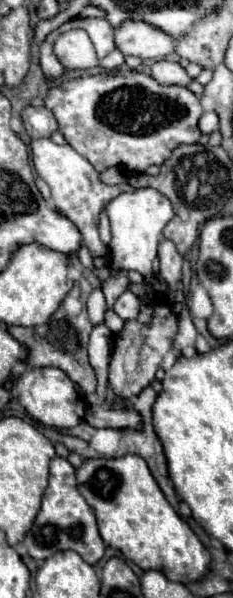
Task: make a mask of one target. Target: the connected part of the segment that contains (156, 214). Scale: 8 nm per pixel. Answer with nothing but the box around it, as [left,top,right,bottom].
[107,188,173,276]

